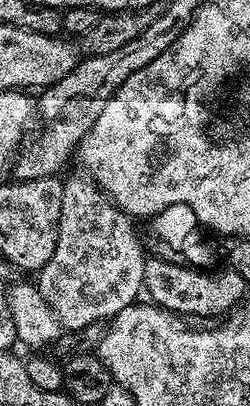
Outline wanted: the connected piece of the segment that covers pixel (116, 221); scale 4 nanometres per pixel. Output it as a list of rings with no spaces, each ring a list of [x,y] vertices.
[[[78,172],[64,179],[63,208],[57,229],[57,243],[51,260],[36,275],[35,285],[51,304],[55,316],[66,331],[74,332],[85,325],[102,320],[112,320],[123,308],[138,301],[143,290],[143,268],[147,251],[141,247],[134,219],[120,210],[112,200],[101,193],[100,186],[92,178]]]

